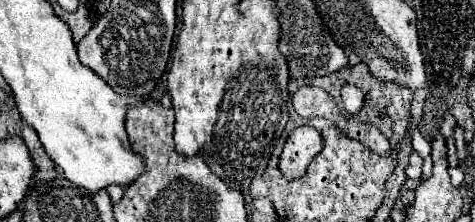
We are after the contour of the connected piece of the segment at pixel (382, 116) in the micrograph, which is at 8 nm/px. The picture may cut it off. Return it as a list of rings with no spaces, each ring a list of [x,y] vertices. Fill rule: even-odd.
[[[365,63],[353,65],[353,67],[345,67],[337,73],[331,73],[327,77],[319,77],[313,81],[313,85],[323,87],[329,95],[333,95],[333,99],[337,99],[337,103],[341,103],[341,89],[345,83],[351,83],[355,87],[359,87],[365,93],[365,99],[369,101],[367,105],[361,107],[359,115],[369,117],[369,123],[375,123],[385,135],[389,135],[389,139],[393,141],[393,147],[399,147],[399,143],[409,137],[409,123],[411,123],[411,101],[413,101],[413,91],[407,87],[401,87],[393,81],[381,81],[375,75],[371,75],[369,67]]]

